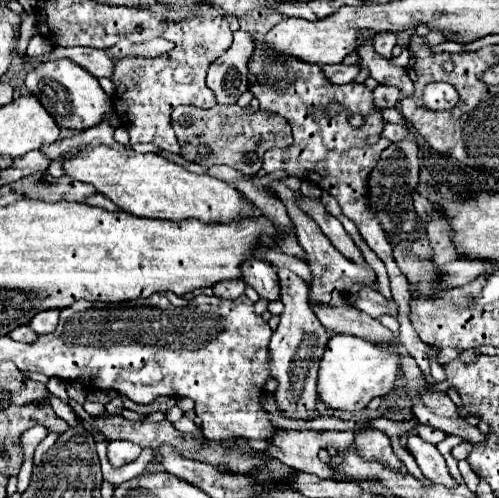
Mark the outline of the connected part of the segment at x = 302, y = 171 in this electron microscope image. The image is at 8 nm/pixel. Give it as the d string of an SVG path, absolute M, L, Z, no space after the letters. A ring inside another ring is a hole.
M256 42L254 54L252 54L252 60L248 66L250 66L250 92L258 98L262 110L276 112L276 114L284 116L290 122L292 134L294 134L292 146L280 148L280 150L272 148L264 154L262 168L268 174L272 174L276 170L286 170L290 176L298 176L302 180L308 180L308 182L328 190L338 200L344 216L348 216L358 226L366 244L386 264L386 270L390 276L392 298L398 306L398 322L400 322L398 340L408 350L408 354L412 354L412 358L416 360L416 364L424 372L426 380L430 384L434 384L434 380L430 376L430 362L426 356L426 344L418 338L418 334L412 328L412 322L408 318L408 300L412 298L410 288L408 288L408 280L400 272L400 268L396 266L396 262L392 258L392 244L386 240L384 230L378 226L376 218L368 210L368 200L366 200L368 174L376 166L376 162L380 158L380 150L390 146L390 142L380 136L384 120L382 120L380 110L372 102L372 90L366 84L358 84L358 82L332 84L332 82L328 82L328 78L324 78L324 72L320 66L306 64L306 62L300 62L300 60L284 56L284 54L276 54L272 48L268 48L262 42ZM332 100L340 102L344 106L344 110L334 118L326 118L324 108ZM352 114L360 114L364 118L364 124L360 128L354 128L348 122L348 116L352 116ZM372 134L380 136L380 140L376 144L368 144L368 136L372 136Z

